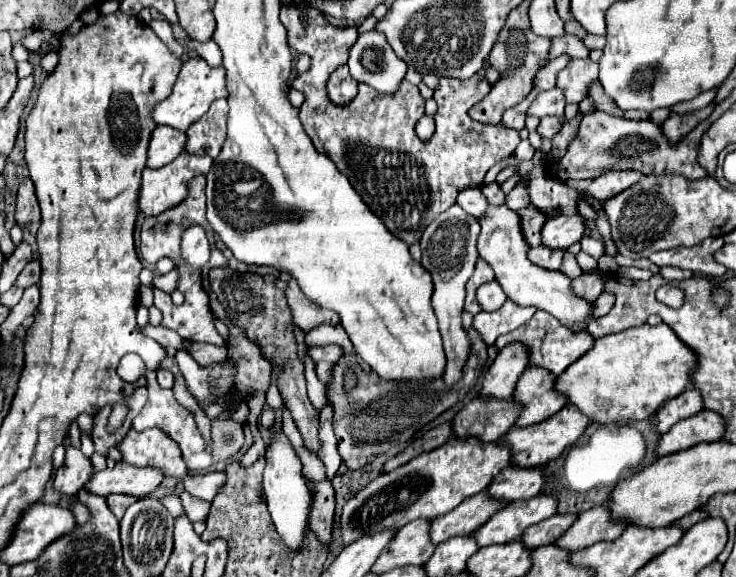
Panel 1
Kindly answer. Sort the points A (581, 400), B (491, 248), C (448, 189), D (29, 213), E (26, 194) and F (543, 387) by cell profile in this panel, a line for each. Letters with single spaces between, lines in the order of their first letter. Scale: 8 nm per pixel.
A
B
C
D E
F

